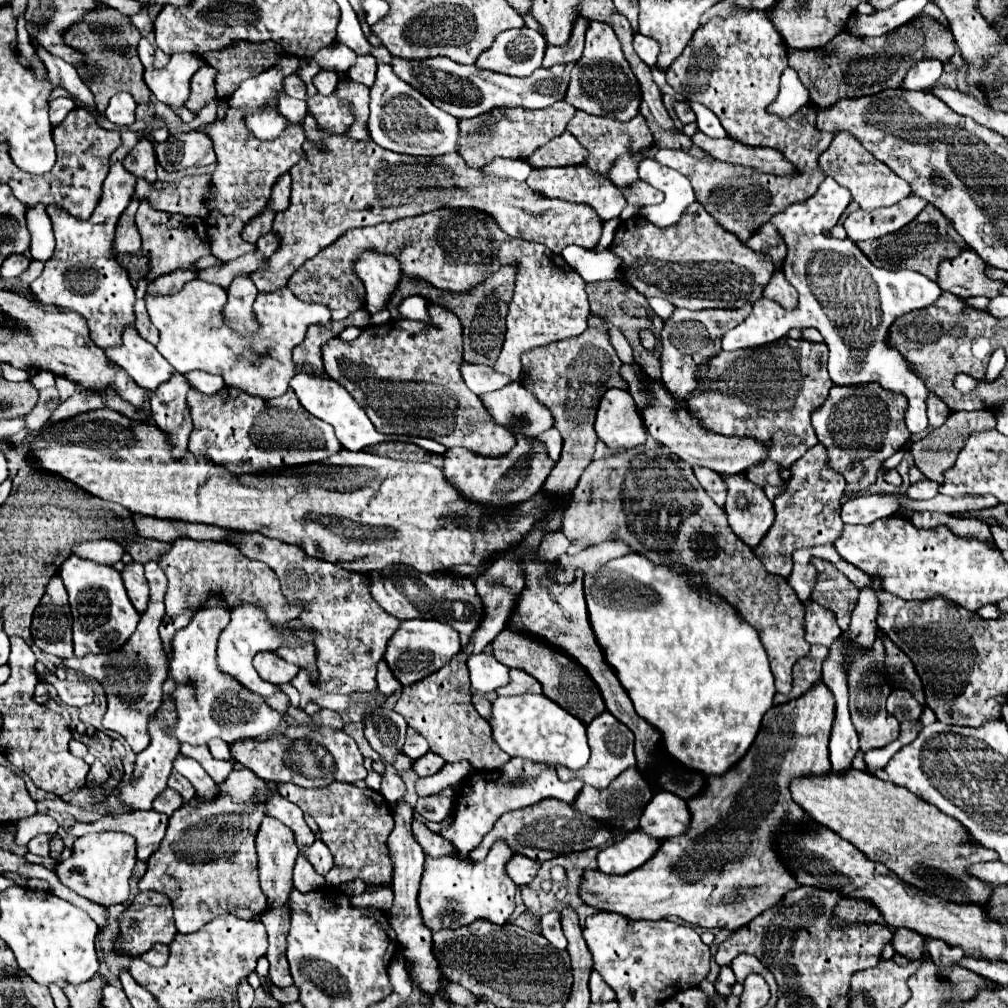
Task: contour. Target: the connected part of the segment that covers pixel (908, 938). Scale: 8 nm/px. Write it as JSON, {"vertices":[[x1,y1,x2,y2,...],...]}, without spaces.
{"vertices":[[896,930,894,932,894,938,892,938,892,944,894,944,894,950,904,954,906,958,922,958,924,950,926,950,926,942,924,942,924,936,920,934,914,934,910,930]]}

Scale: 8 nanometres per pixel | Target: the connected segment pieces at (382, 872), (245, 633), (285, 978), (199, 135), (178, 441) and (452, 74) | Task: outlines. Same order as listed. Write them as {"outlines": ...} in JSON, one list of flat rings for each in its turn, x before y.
{"outlines":[[[332,782,332,786,320,790,300,788,296,784,278,784,278,794,294,802,304,814,310,814,320,826,320,838,334,856,334,866,326,874,326,886,340,886,356,878,364,880,368,886,384,886,392,882,394,866,390,864,388,836,394,828,394,816,380,792]],[[244,604,244,606,238,606,232,610,232,620,230,624,224,628,224,632,220,634,218,638,218,664,224,672,232,674,240,684,244,682,244,686,252,692,260,694,262,696,269,696,280,692,281,689,278,685,264,681,254,670,252,666,252,658,256,652,271,651,273,653,282,646,292,646,290,643,286,643,281,635,276,631,278,627,284,627,289,629,297,640,302,640,302,642,312,642,312,632,308,628,304,628,298,620,290,620,283,625,276,625,266,620,264,612,252,604]],[[266,816,260,824,258,836,256,836,256,848,258,848,258,862,260,862,260,886,262,892,268,898,268,908,262,912,260,922,266,926,268,932,268,952,266,958,270,962,270,978,276,986,292,986,292,976,288,970,286,960,286,930,290,928,290,914,286,914,286,898,290,896,292,886,292,868,298,856,298,846,294,842,294,834,288,826,284,826,280,820]],[[198,130,172,134,166,142,156,144,156,158,168,172,186,170,192,166,210,166,216,162,212,144,214,142,210,142,210,136]],[[176,372,170,376,168,382,158,386,154,390,150,404,152,404,152,422,170,434,170,440,174,442,174,456,182,458,186,444,188,444,188,434,192,428,192,418,190,418,190,406,186,402,186,392,190,384,184,378,184,374]],[[392,58,392,70,430,98,438,108,456,116,456,118,474,118,478,114,486,114,488,110,496,108,510,108,510,106,524,106,524,108,546,108,554,102,562,100,566,94,566,82,562,78,552,76,550,70,538,68,532,76,518,78,508,74,494,74,492,70,482,70,478,66,462,66,450,58,426,58,426,60,406,60,406,58]]]}

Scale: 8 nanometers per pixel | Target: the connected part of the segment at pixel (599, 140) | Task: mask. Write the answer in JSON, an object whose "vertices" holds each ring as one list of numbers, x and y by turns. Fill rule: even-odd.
{"vertices":[[578,110,574,114,574,118,568,122,566,130,570,130,574,134,574,138,588,150,588,158,582,164,586,164,586,168,602,174,604,178,608,178,608,172,612,170,612,166,620,154,636,154,654,144,654,136,650,134,650,128,646,126,646,120,642,116,636,116,630,122,618,122,618,120,610,120,610,118,598,118,594,114,586,114,586,112]]}

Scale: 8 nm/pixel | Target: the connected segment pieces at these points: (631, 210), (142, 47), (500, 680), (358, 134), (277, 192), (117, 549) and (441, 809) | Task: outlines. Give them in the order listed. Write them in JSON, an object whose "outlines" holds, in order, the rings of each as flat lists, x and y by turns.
{"outlines":[[[646,182,632,184,630,190,624,192,624,196,626,196,626,200,628,200,628,206,626,206,626,210,620,214,622,220,628,220,628,218,632,218,632,216,636,214,636,202,640,202,640,204,658,204,658,202,662,202,662,198,664,198,664,194,662,194,660,190,652,188,652,186,646,184]],[[141,38,138,44,138,54,140,60,142,60,142,62,146,62,146,66,150,66,150,62,152,62,152,68,154,68,153,66,154,53,155,48,147,41,147,39]],[[486,652,472,654,468,658,468,670,470,670,472,688,480,694,496,692,498,688,506,686,510,676,510,668]],[[352,80,338,82,334,96,350,102,350,110,354,110,354,126,350,126,350,130,346,130,346,134,340,134,340,136,370,140,370,134,368,134,368,92,370,92,370,88,356,84]],[[288,173,286,176,282,176,273,186,268,206,274,212,284,212,290,206,291,183,291,177]],[[94,540,94,542,84,542,84,544,74,546,72,554,78,554,78,556,94,560,94,562,102,562,106,566,112,566,112,564,122,560,124,546,116,540]],[[438,796,418,798,416,812,422,814,426,820,440,822,440,820,446,818,446,814,452,814,454,812,454,804,450,800,446,800,446,798,438,798]]]}

